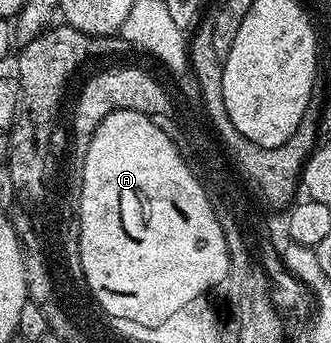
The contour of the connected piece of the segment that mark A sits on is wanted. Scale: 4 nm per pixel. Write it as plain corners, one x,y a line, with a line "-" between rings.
134,110
111,112
111,116
107,116
107,120
103,120
99,128
95,128
95,136
91,136
91,144
87,148
86,162
83,164
82,172
81,260
90,292
109,317
130,319
134,323
149,326
157,326
169,316
179,313
184,306
198,301
212,286
217,286
224,278
230,277
229,256
223,228
220,227
209,197
167,132
161,131
150,115
140,114

